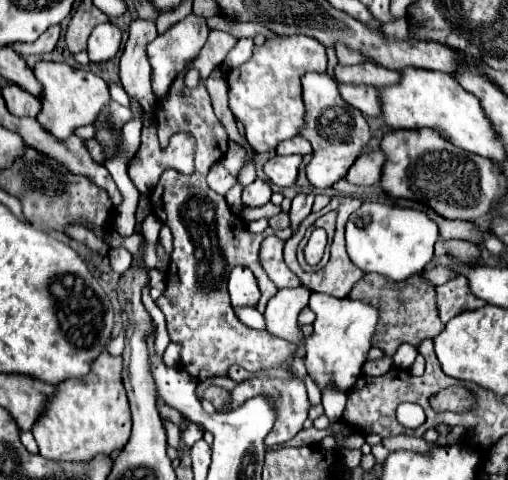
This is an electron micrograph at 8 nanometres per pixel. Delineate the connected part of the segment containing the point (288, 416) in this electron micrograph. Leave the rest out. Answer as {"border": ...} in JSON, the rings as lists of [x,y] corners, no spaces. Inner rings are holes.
{"border":[[[250,378],[250,380],[244,380],[231,391],[231,400],[224,410],[234,410],[234,408],[242,405],[245,400],[260,395],[260,392],[272,392],[274,406],[278,408],[278,420],[276,420],[270,436],[266,438],[266,444],[268,444],[268,448],[282,446],[302,430],[302,424],[308,418],[310,402],[308,402],[308,396],[306,396],[304,382],[302,380],[280,380],[280,378]]]}

